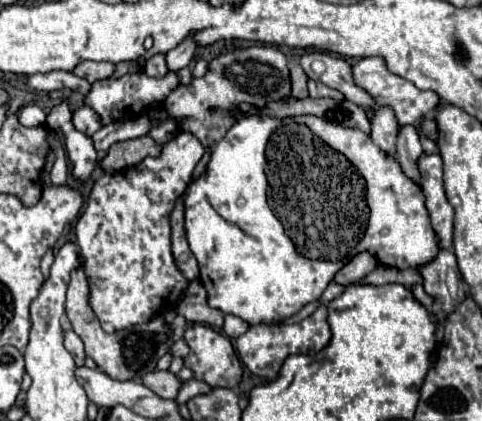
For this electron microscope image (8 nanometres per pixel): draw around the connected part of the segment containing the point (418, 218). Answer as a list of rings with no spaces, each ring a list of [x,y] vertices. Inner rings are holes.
[[[248,116],[248,118],[238,120],[236,124],[232,124],[232,128],[226,132],[226,136],[212,146],[212,158],[208,162],[208,168],[206,168],[202,178],[198,178],[196,182],[192,182],[188,186],[188,190],[184,194],[184,204],[186,204],[186,236],[190,236],[190,250],[194,252],[196,260],[200,264],[200,282],[204,284],[204,288],[208,292],[210,306],[222,310],[224,314],[240,316],[248,324],[260,324],[260,322],[276,324],[278,320],[296,314],[304,304],[318,300],[322,296],[322,292],[326,290],[328,282],[334,278],[334,274],[350,258],[354,258],[358,252],[368,250],[384,266],[392,266],[392,268],[398,268],[398,270],[422,266],[422,264],[430,262],[438,252],[436,234],[434,234],[434,230],[430,226],[430,216],[428,216],[428,210],[424,206],[424,194],[422,194],[420,186],[414,184],[410,178],[406,178],[400,164],[392,156],[388,158],[378,146],[374,146],[374,142],[372,142],[372,138],[368,134],[360,132],[358,128],[344,128],[340,124],[320,120],[316,116],[296,116],[296,118],[282,118],[282,120],[270,118],[270,116]],[[270,138],[284,138],[284,168],[290,168],[290,188],[292,188],[290,190],[290,234],[286,234],[282,223],[268,205],[268,178],[266,178],[266,172],[258,172],[258,174],[248,172],[248,170],[264,170],[266,168],[266,146],[268,146]],[[366,202],[368,208],[370,208],[370,214],[368,214],[368,224],[366,224],[364,236],[362,236],[362,214],[366,216]]]

